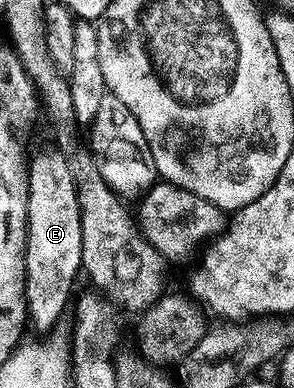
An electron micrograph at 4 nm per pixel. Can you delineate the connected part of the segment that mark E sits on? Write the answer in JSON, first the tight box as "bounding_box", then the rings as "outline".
{"bounding_box":[25,152,82,330],"outline":[[[40,152],[28,165],[28,245],[26,246],[25,302],[27,319],[48,330],[59,318],[72,292],[72,279],[81,275],[82,222],[74,174],[70,174],[67,155]]]}

